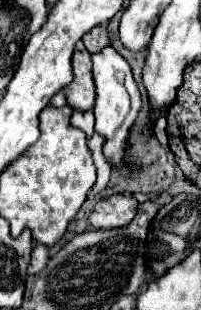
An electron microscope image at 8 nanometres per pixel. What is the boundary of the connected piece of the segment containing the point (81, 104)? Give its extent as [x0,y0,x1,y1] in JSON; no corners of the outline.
[65,40,95,110]

